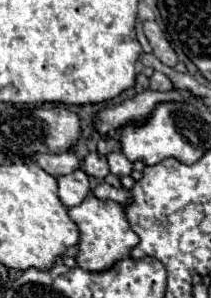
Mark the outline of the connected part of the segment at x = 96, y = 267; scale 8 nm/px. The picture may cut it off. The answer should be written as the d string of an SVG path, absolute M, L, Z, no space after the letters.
M89 193L79 205L69 209L69 217L79 227L79 253L75 257L77 265L85 271L105 271L115 265L119 259L129 257L131 249L139 243L135 231L131 231L125 211L115 201L101 201L93 193Z

